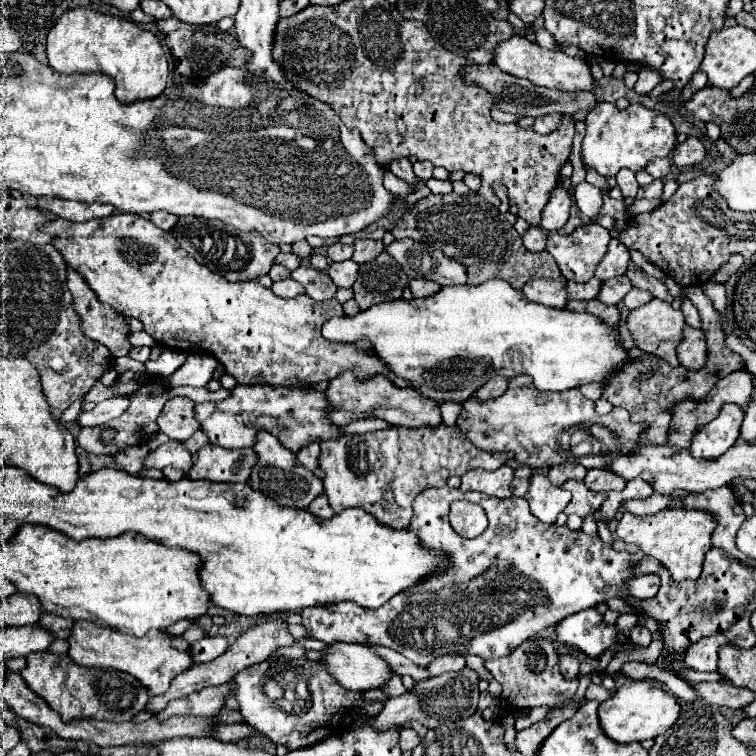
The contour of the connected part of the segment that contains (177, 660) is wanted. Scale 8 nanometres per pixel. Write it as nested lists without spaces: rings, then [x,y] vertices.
[[[78,620],[74,624],[72,636],[68,638],[70,650],[68,656],[80,664],[80,666],[98,666],[98,668],[114,668],[132,674],[136,680],[140,680],[152,696],[164,694],[170,682],[188,670],[192,666],[192,656],[188,652],[178,652],[170,646],[170,636],[166,636],[162,630],[150,630],[146,636],[136,638],[122,632],[116,632],[112,628],[104,628],[98,624],[92,624],[88,620]]]

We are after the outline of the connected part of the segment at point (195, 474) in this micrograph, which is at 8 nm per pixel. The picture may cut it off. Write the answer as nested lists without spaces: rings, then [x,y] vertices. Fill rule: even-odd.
[[[214,444],[204,446],[194,454],[194,464],[188,470],[192,480],[210,480],[210,482],[248,482],[252,468],[256,466],[254,448],[226,450]]]

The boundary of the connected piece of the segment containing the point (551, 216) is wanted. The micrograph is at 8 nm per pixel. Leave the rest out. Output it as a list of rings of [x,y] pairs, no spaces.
[[[554,188],[550,194],[550,202],[541,214],[540,226],[544,230],[560,230],[570,216],[570,206],[572,196],[564,188]]]

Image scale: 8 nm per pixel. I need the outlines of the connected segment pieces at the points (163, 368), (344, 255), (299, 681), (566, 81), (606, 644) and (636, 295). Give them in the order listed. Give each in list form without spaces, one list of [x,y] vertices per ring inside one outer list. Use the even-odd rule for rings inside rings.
[[[164,348],[160,358],[156,362],[148,360],[144,364],[148,372],[152,374],[158,374],[158,376],[170,376],[174,370],[178,370],[182,364],[186,362],[186,354],[184,352],[178,352],[178,350],[168,350]]]
[[[340,242],[328,246],[328,258],[330,258],[332,262],[348,260],[348,258],[352,258],[352,252],[354,252],[352,246],[344,246],[344,244],[340,244]]]
[[[270,656],[262,664],[254,664],[252,668],[242,670],[234,678],[234,684],[236,684],[236,700],[240,704],[240,714],[244,722],[256,728],[258,732],[266,734],[272,742],[284,744],[288,750],[308,748],[308,744],[318,744],[320,740],[326,740],[328,736],[336,734],[340,730],[338,714],[342,712],[342,708],[344,714],[360,708],[366,716],[374,716],[384,706],[384,702],[366,702],[362,692],[348,692],[346,688],[342,688],[320,662],[312,662],[312,678],[310,678],[310,662],[306,658],[290,660],[284,656]],[[262,678],[264,686],[268,680],[276,680],[280,684],[284,694],[288,694],[288,708],[282,706],[284,698],[270,698],[266,694]]]
[[[514,34],[510,40],[500,42],[496,46],[494,64],[502,72],[508,72],[516,78],[526,78],[532,84],[544,86],[544,88],[556,88],[556,90],[568,90],[568,92],[594,92],[598,88],[598,84],[594,82],[590,74],[590,66],[586,60],[582,60],[580,56],[566,56],[556,50],[546,50],[538,44],[528,42],[520,34]]]
[[[598,610],[578,612],[578,620],[564,618],[556,624],[556,642],[572,646],[590,658],[600,658],[612,644],[616,644],[616,636],[618,628],[604,624]]]
[[[632,288],[632,290],[626,294],[626,298],[622,300],[622,304],[624,304],[626,308],[634,310],[634,308],[640,308],[640,306],[648,304],[652,298],[654,298],[654,296],[652,296],[650,292],[644,292],[644,290],[636,290],[636,288]]]

